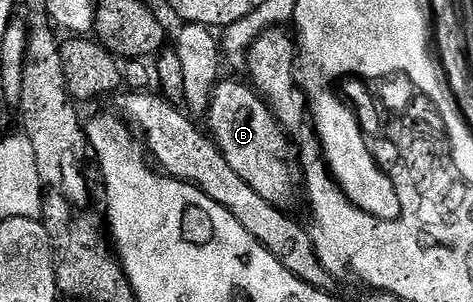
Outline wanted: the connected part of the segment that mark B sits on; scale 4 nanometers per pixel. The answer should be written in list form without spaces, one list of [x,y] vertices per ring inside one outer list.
[[[219,80],[210,108],[204,114],[205,120],[210,120],[208,133],[224,159],[228,159],[228,167],[232,167],[232,171],[236,171],[236,175],[240,175],[240,179],[256,191],[256,195],[286,211],[300,197],[300,186],[304,181],[300,158],[290,134],[275,119],[270,106],[249,84],[246,85],[238,81]]]

